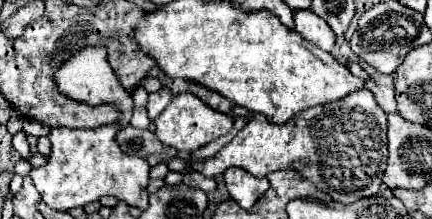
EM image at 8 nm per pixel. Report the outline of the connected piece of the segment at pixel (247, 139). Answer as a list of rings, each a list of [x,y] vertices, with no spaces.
[[[362,89],[330,105],[318,105],[316,109],[308,109],[284,125],[274,125],[264,115],[252,115],[244,129],[240,129],[228,145],[224,145],[214,157],[196,163],[194,169],[208,177],[224,173],[230,167],[242,167],[254,177],[266,177],[272,171],[294,169],[302,177],[310,179],[318,189],[328,193],[334,201],[354,203],[362,197],[378,195],[382,185],[382,171],[386,169],[386,155],[386,113],[376,103],[374,95],[368,89]]]

